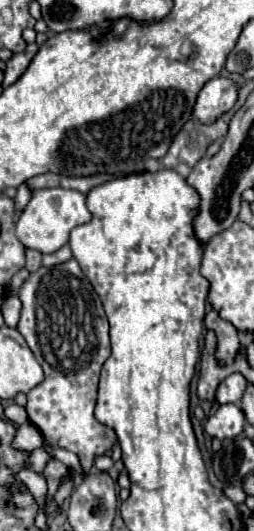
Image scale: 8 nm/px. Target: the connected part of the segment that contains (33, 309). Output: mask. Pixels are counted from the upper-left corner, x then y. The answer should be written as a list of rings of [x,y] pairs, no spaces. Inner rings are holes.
[[[75,259],[55,265],[55,267],[41,267],[35,273],[29,275],[29,279],[23,283],[19,291],[19,299],[23,303],[21,319],[17,331],[25,337],[29,349],[33,351],[35,359],[45,371],[45,381],[33,387],[27,393],[27,417],[29,421],[41,431],[47,445],[57,445],[67,451],[77,453],[81,467],[85,473],[89,473],[93,459],[97,455],[103,455],[111,449],[111,445],[117,441],[115,431],[103,423],[99,423],[93,415],[95,403],[97,403],[97,385],[99,385],[99,373],[107,357],[111,355],[109,345],[109,323],[107,315],[103,311],[101,299],[91,287],[89,279],[83,275],[79,263]]]

